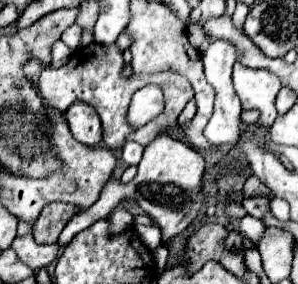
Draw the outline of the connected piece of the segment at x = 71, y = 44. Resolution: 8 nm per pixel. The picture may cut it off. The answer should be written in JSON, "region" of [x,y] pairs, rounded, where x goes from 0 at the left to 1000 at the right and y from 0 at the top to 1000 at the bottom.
{"region":[[[262,85],[235,92],[235,106],[221,106],[221,120],[208,120],[208,148],[242,176],[255,176],[268,162],[268,141],[275,141],[275,99]]]}

